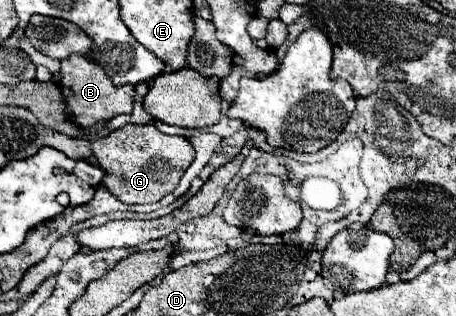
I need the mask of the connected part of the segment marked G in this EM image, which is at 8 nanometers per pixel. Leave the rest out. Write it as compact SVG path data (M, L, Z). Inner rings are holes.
M126 124L104 138L96 138L92 142L92 152L104 170L102 184L126 204L148 204L162 200L178 186L186 168L194 160L194 148L186 138L164 134L156 126L136 124Z

